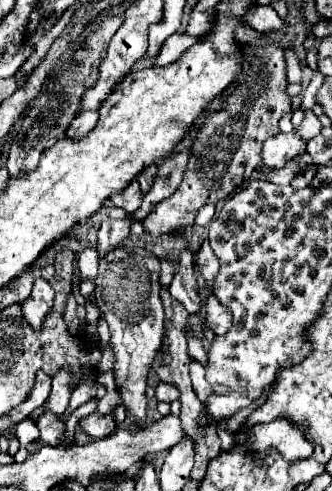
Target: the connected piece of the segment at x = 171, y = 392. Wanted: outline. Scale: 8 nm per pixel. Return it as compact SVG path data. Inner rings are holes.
M158 383L156 385L156 399L158 401L168 401L168 403L172 403L174 399L178 399L178 389L176 387L170 387L170 385L166 385L166 383Z

